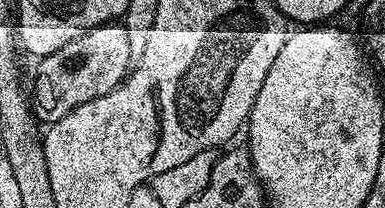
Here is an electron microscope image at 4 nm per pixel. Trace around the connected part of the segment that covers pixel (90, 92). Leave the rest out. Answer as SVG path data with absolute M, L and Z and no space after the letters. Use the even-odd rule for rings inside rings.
M118 21L101 23L99 27L93 27L80 37L68 41L68 45L64 45L64 49L56 49L56 53L41 56L37 63L38 68L34 71L34 91L32 87L32 110L39 124L49 125L68 117L68 113L72 113L72 109L84 105L84 101L96 101L96 97L104 97L104 93L112 93L112 89L119 87L132 67L128 29Z

